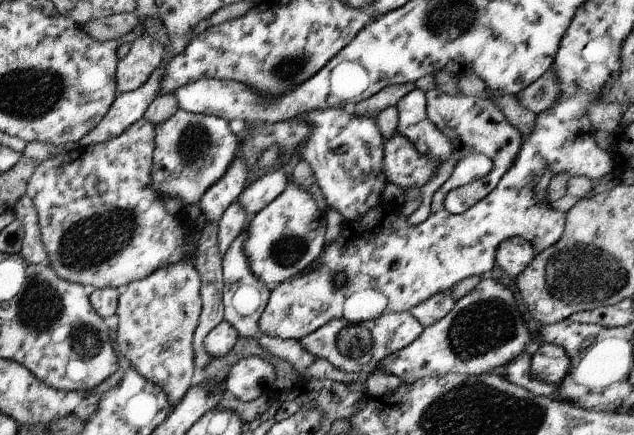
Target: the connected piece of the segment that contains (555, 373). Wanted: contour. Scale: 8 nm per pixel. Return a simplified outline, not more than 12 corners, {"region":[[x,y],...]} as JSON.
{"region":[[541,344],[531,355],[531,375],[558,385],[571,358],[560,345]]}

